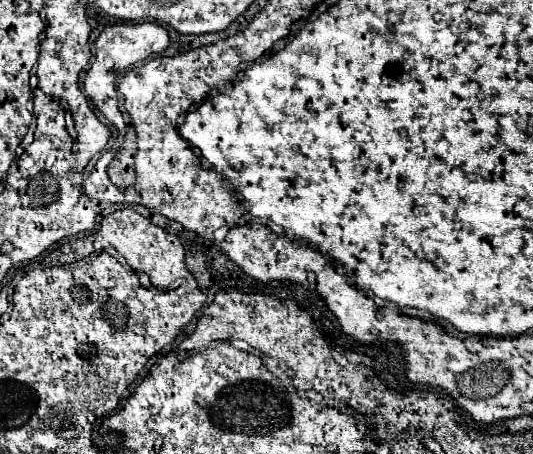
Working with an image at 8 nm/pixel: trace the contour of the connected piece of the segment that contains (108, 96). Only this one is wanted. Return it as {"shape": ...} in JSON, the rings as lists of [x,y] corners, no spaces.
{"shape":[[[142,22],[142,24],[114,24],[114,26],[106,26],[100,36],[96,38],[96,54],[94,54],[94,62],[86,72],[84,78],[84,88],[86,94],[92,98],[96,110],[116,126],[118,134],[124,136],[126,134],[126,124],[124,118],[118,110],[118,92],[116,92],[116,80],[120,76],[120,72],[124,72],[124,68],[134,66],[142,60],[146,60],[152,54],[164,52],[168,48],[168,32],[152,22]]]}

